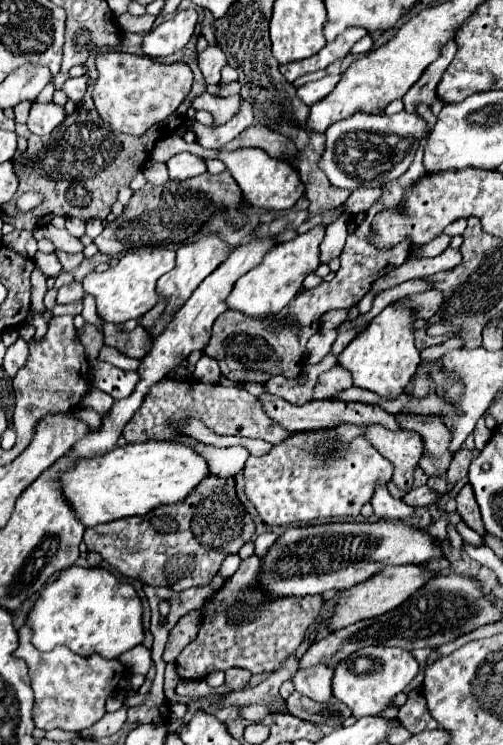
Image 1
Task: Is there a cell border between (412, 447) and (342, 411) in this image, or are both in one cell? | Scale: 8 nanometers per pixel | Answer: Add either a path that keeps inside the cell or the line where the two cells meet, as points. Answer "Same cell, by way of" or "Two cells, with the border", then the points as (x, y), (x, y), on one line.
Two cells, with the border (364, 428), (369, 425), (380, 425), (384, 428), (387, 428), (388, 430), (391, 430), (392, 432), (397, 432), (401, 429)

